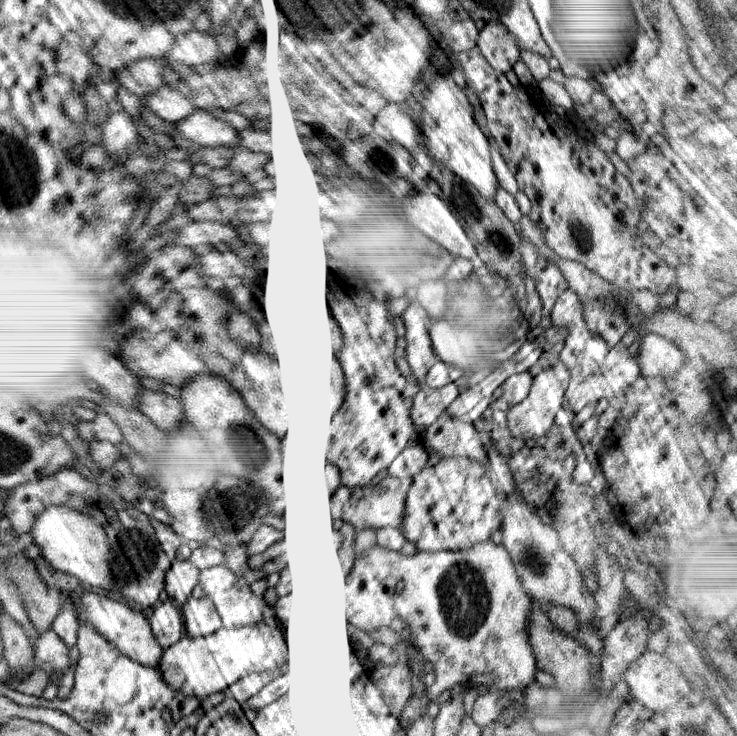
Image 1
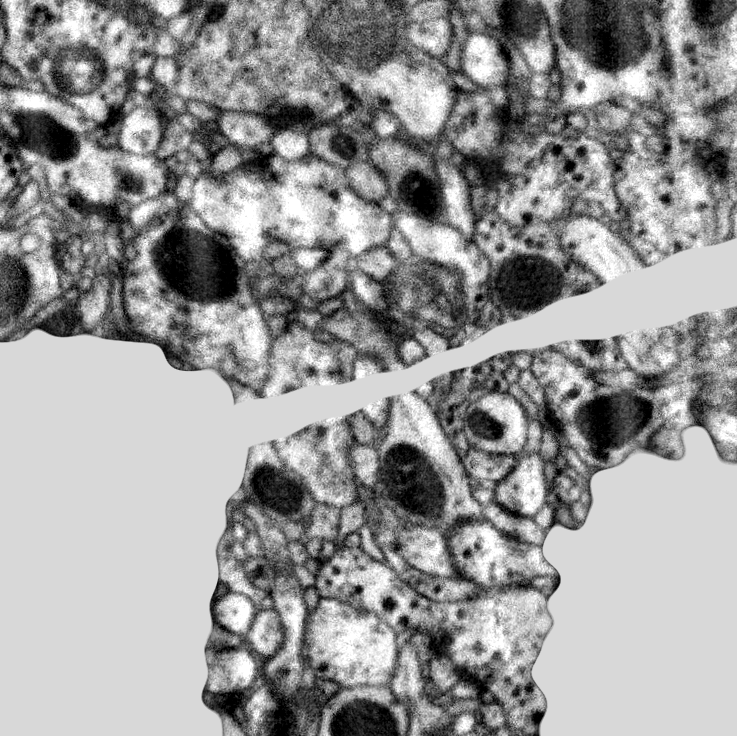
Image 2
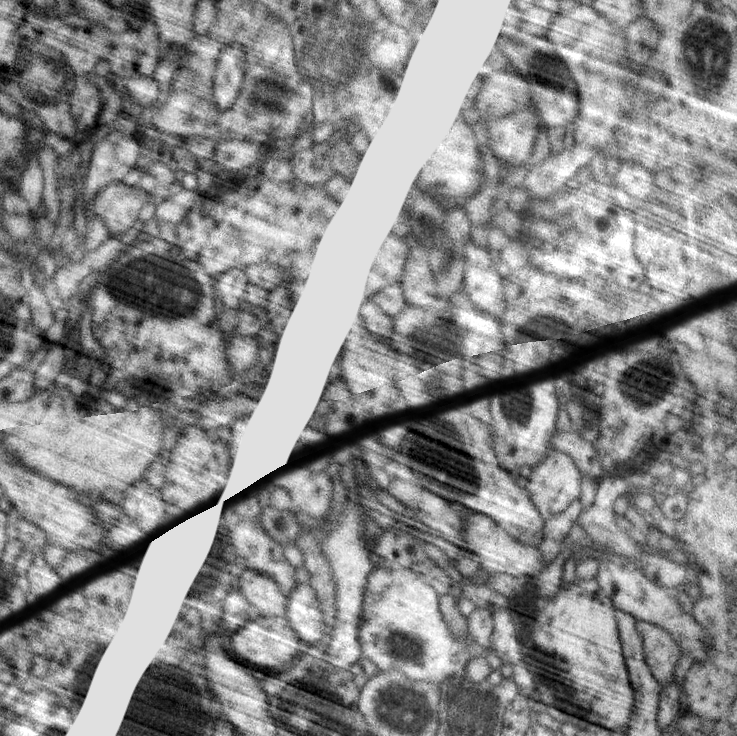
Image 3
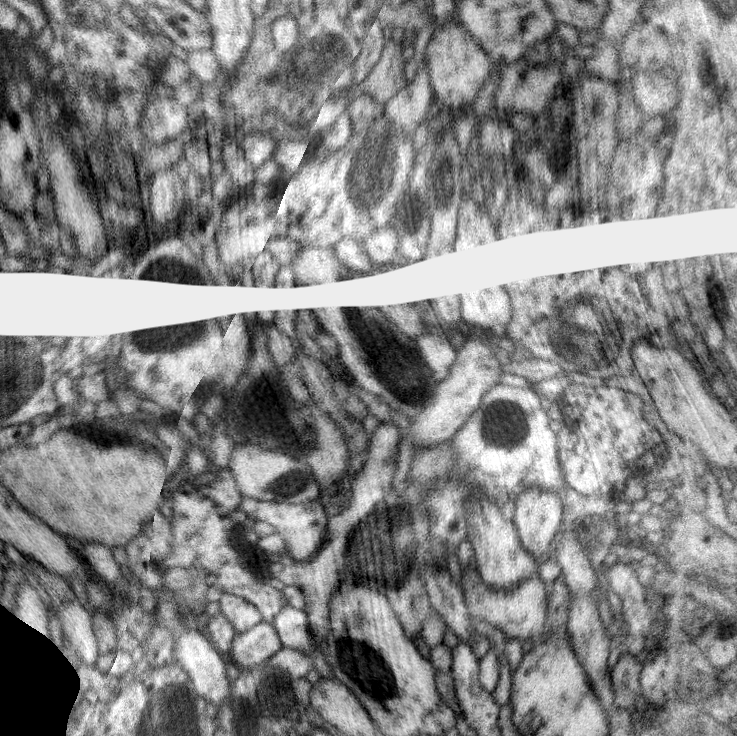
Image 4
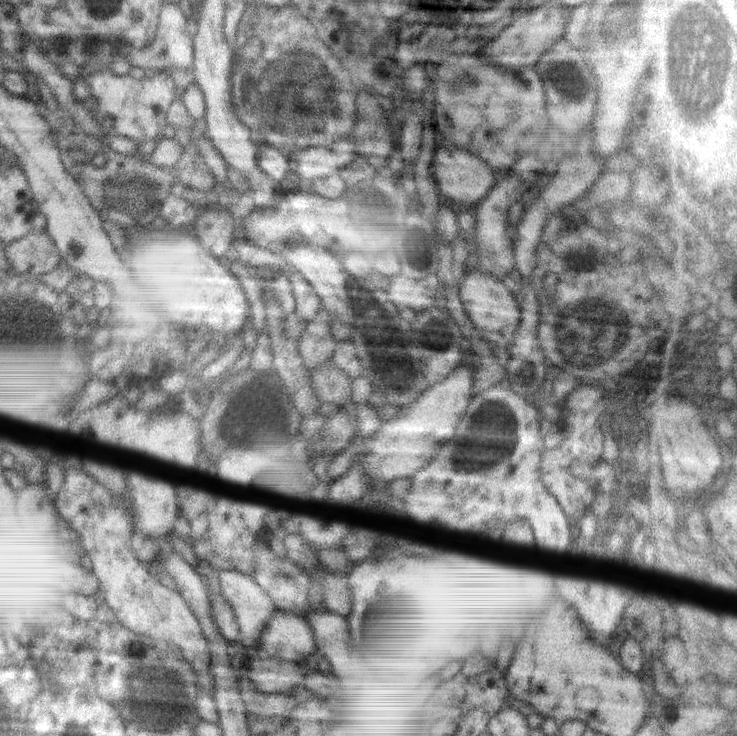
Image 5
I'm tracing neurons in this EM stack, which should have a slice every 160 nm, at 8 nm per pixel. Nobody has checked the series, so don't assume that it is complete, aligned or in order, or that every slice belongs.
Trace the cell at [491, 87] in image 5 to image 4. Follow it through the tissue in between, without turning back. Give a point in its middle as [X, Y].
[507, 23]

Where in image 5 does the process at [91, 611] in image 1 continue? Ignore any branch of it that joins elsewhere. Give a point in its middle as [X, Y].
[288, 637]

